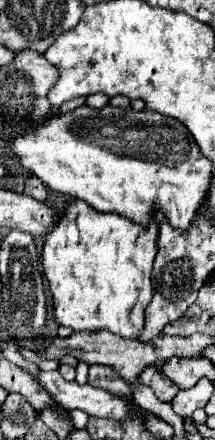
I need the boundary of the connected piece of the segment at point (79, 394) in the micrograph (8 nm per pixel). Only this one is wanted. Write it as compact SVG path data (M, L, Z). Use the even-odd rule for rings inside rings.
M40 371L36 381L50 393L50 397L64 407L66 411L82 409L88 415L124 419L124 415L134 413L120 397L110 395L104 389L96 389L92 385L78 385L76 381L66 381L60 371Z

